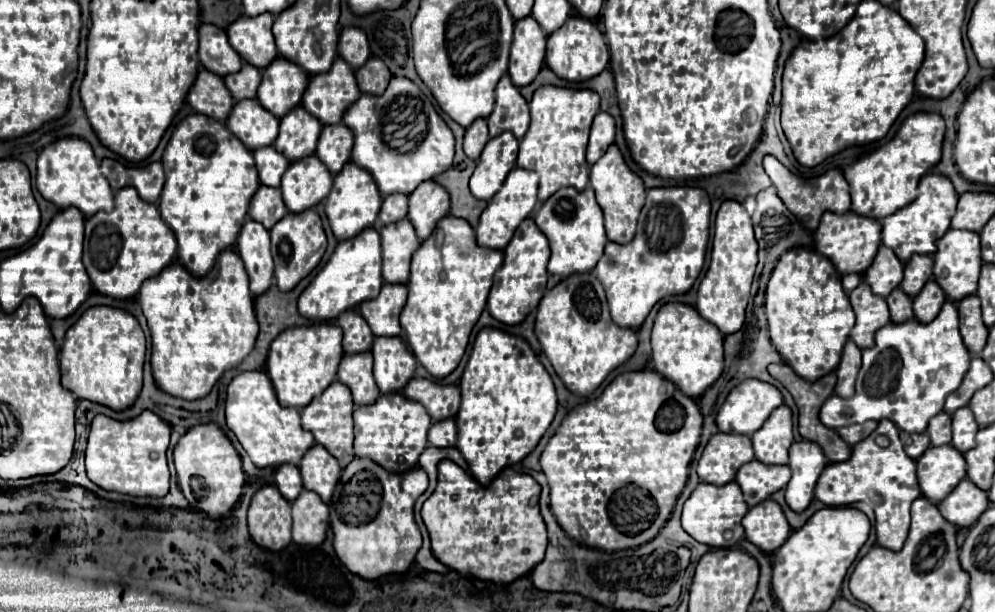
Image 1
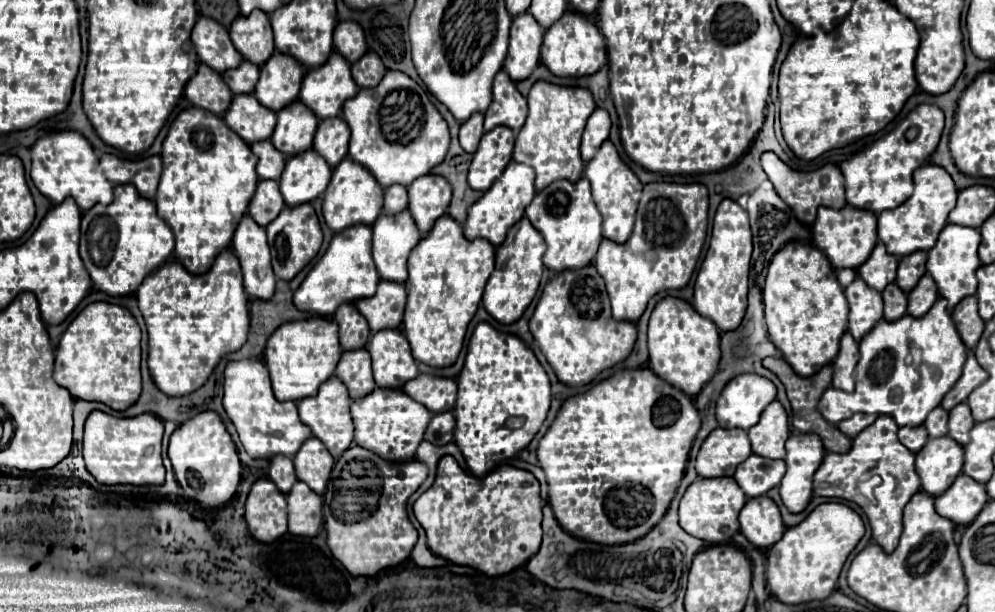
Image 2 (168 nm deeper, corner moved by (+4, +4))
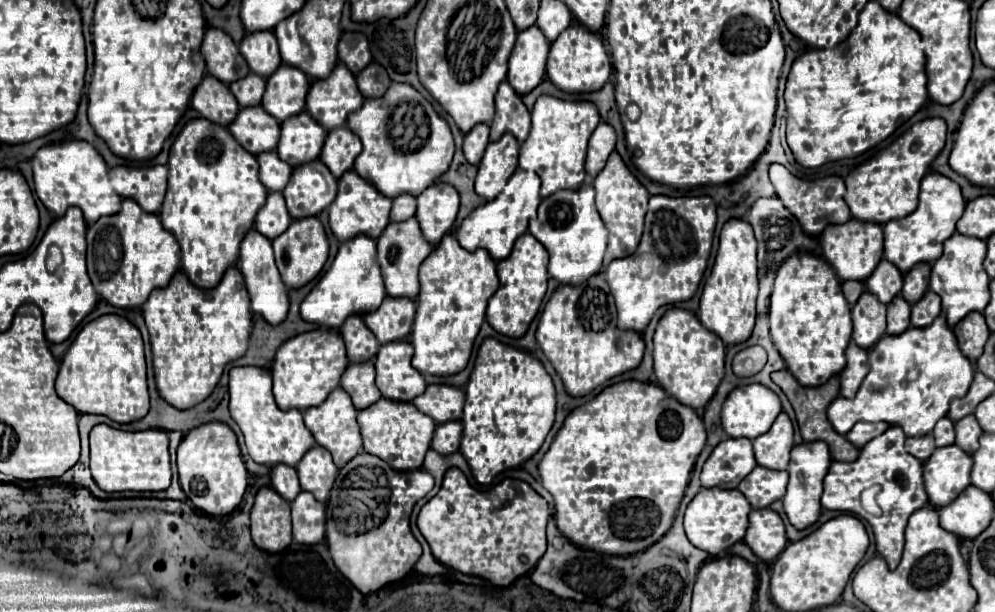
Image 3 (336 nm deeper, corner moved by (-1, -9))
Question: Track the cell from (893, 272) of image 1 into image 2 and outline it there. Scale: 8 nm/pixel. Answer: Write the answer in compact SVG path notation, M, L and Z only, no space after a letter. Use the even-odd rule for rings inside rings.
M878 243L872 255L868 257L868 261L858 267L858 275L872 289L884 291L884 287L896 279L896 267L898 267L898 259L886 251L884 243Z

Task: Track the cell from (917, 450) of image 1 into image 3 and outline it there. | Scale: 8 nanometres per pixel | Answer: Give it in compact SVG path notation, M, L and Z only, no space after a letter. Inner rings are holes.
M927 434L927 436L919 436L919 438L907 438L905 450L909 454L913 454L915 458L919 458L919 460L927 460L933 454L933 450L935 450L933 436Z

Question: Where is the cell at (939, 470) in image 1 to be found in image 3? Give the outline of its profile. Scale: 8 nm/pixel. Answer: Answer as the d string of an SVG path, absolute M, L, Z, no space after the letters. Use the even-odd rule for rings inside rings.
M955 444L937 448L923 464L923 480L929 504L935 508L951 504L971 484L971 466L973 458Z

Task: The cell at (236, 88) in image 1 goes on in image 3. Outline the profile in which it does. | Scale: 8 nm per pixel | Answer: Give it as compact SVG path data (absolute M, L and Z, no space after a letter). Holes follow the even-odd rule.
M249 72L245 78L229 84L229 88L241 108L257 106L257 104L261 104L261 96L265 92L265 78Z

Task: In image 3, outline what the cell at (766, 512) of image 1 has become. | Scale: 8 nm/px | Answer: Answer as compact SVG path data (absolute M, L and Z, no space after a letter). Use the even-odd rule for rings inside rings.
M771 508L751 510L745 544L765 562L775 560L787 546L787 534L783 520Z

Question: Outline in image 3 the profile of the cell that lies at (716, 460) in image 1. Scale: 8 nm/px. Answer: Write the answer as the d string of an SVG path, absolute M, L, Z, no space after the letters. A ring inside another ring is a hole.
M727 438L719 442L707 458L701 472L701 484L703 488L737 488L755 466L751 440Z

